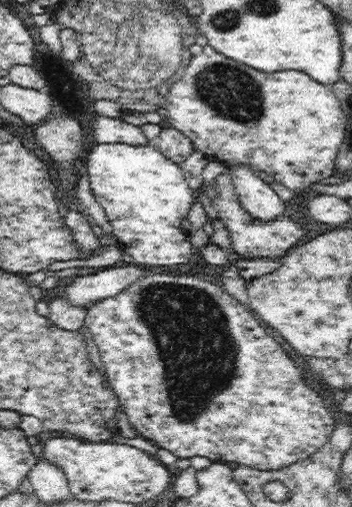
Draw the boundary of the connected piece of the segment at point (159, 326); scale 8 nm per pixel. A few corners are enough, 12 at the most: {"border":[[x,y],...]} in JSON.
{"border":[[170,272],[84,326],[137,434],[280,470],[321,394],[224,287]]}

